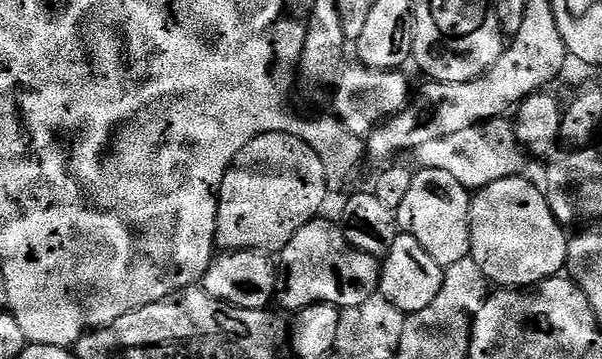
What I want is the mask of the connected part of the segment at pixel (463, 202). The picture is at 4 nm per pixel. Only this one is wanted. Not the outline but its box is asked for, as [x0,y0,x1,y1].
[394,169,472,268]

